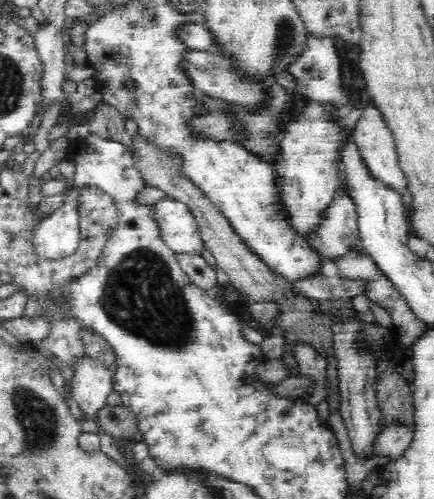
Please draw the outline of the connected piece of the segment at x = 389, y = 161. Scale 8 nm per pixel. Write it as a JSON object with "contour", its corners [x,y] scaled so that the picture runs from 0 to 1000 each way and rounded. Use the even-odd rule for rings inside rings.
{"contour":[[[857,204],[834,216],[816,275],[857,351],[931,387],[938,381],[938,361],[922,339],[908,273],[894,259],[885,232]]]}

